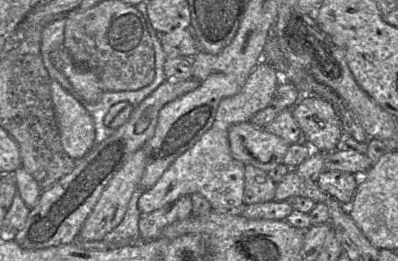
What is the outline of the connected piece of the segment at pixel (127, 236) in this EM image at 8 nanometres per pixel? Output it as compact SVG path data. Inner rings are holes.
M140 186L134 191L121 223L104 237L108 244L129 245L139 242L139 220L142 214L138 209L138 200L144 191Z

